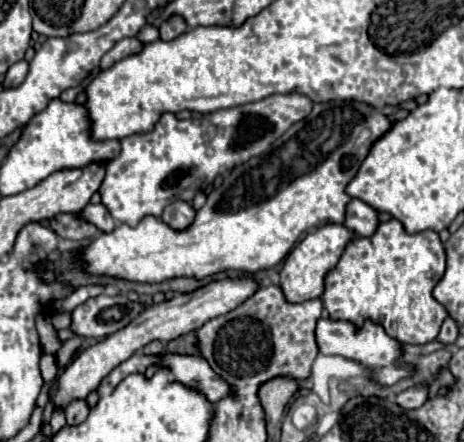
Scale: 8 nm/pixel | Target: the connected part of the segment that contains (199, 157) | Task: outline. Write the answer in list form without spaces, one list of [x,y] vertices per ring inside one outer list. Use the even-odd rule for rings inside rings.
[[[274,94],[260,102],[242,104],[226,110],[216,110],[202,120],[178,120],[174,114],[162,114],[156,128],[148,134],[134,134],[124,138],[122,152],[114,160],[106,164],[106,178],[100,186],[102,204],[110,210],[112,218],[116,222],[126,222],[130,226],[138,224],[144,216],[160,216],[164,206],[168,206],[174,200],[186,200],[192,202],[194,194],[200,188],[206,188],[218,174],[232,170],[234,166],[244,164],[252,156],[258,156],[270,148],[272,142],[276,142],[292,124],[306,118],[312,110],[312,102],[302,94]]]

